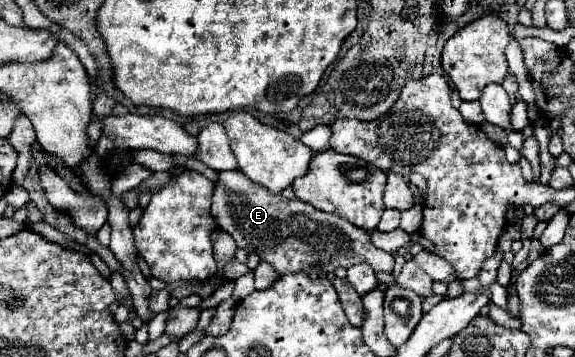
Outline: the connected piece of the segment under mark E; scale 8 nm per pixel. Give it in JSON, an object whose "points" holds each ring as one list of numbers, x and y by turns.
{"points":[[238,169,218,173,212,195,212,215,216,225,228,231,238,247,256,253,260,261,270,263,278,275,304,271,312,277,320,277,338,267,348,269,356,263,368,263,376,273,394,271,394,257,374,247,368,231,338,215,322,213,304,201,270,195,264,187,248,181]]}

